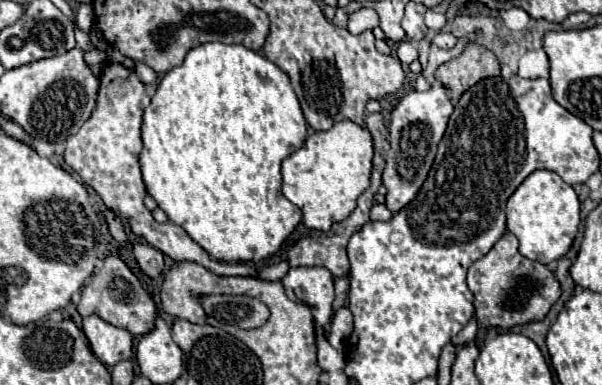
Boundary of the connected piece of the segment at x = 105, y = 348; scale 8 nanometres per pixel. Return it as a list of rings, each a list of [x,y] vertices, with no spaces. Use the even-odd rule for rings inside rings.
[[[99,316],[83,318],[83,332],[91,344],[93,354],[107,366],[133,356],[133,336],[127,330],[101,320]]]

